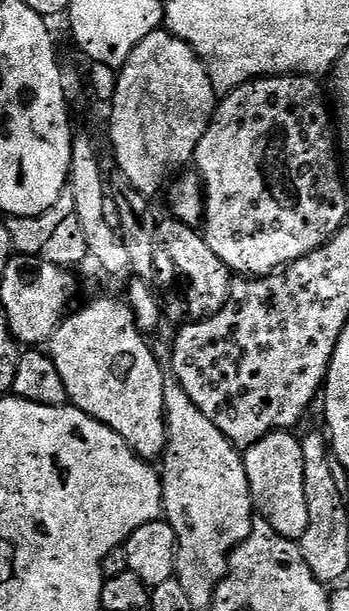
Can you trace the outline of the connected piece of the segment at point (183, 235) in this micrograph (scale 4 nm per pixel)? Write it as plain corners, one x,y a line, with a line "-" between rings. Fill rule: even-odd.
165,219
159,221
157,227
158,248
164,249
173,259
177,267
179,277
187,280
187,301
185,300
185,309
192,318
202,319
212,317
229,299
231,282
233,274
217,255
209,248
209,243
204,239
202,232
194,225
186,225
174,219

